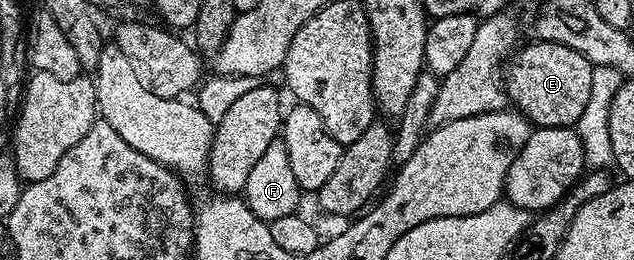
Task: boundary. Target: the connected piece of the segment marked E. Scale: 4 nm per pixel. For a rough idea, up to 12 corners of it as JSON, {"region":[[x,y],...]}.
{"region":[[551,41],[505,62],[509,104],[539,129],[574,127],[594,66]]}

